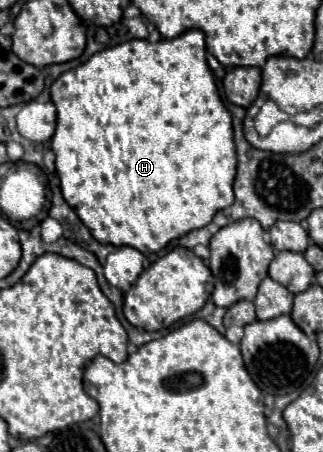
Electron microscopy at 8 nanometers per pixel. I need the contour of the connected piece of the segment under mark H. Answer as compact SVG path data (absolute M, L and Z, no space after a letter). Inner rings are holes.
M190 29L174 39L162 39L158 43L150 43L146 39L132 39L116 47L108 47L100 53L94 53L86 63L62 73L52 83L50 95L52 95L52 103L58 109L58 123L56 123L56 133L52 137L52 151L56 155L56 171L60 177L62 195L66 203L82 219L82 223L90 229L92 237L98 239L100 243L110 243L116 247L128 245L138 249L144 255L156 253L164 249L170 241L186 235L188 231L206 227L220 209L226 209L234 203L232 183L236 177L236 147L232 139L232 117L218 95L214 75L206 60L206 53L204 33L198 29Z

